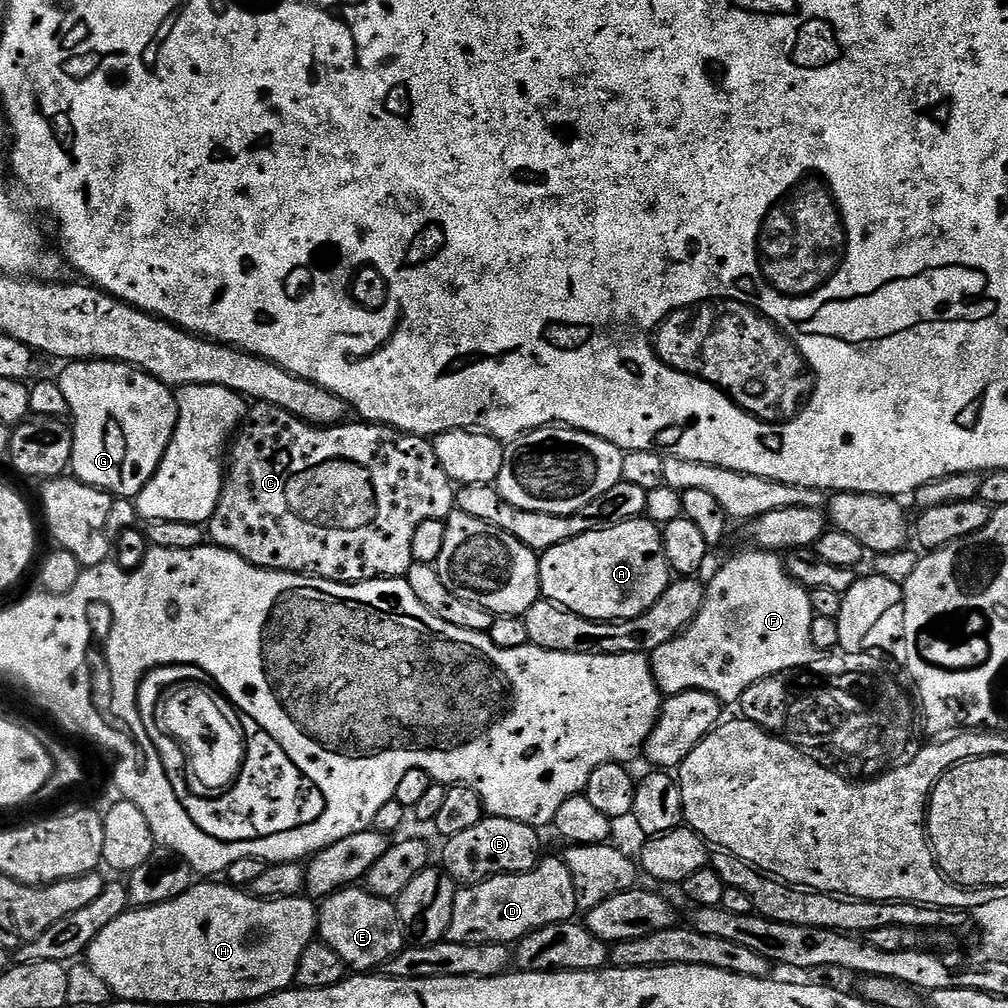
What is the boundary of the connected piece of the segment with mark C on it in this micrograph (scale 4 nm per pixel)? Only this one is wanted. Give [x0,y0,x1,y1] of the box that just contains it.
[206,403,457,584]

